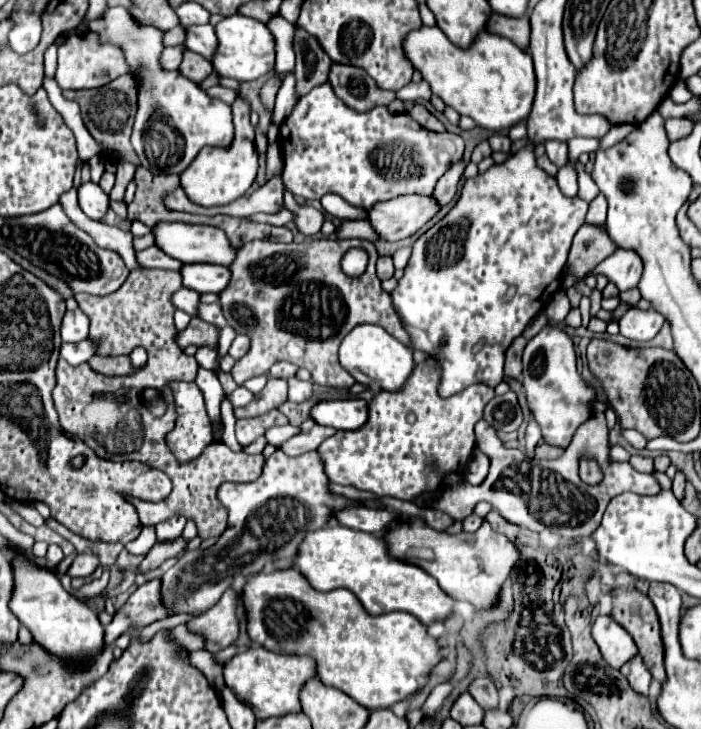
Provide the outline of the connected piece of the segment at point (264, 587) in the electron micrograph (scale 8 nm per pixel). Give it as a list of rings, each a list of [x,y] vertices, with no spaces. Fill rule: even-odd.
[[[284,569],[274,573],[258,573],[250,577],[244,585],[244,603],[248,611],[248,635],[254,643],[288,655],[310,655],[318,663],[318,679],[330,687],[336,687],[358,701],[362,707],[388,709],[394,703],[420,691],[418,679],[428,679],[432,667],[442,661],[442,647],[438,639],[426,633],[426,625],[420,623],[410,613],[386,613],[386,615],[368,615],[362,603],[352,591],[334,589],[334,591],[316,591],[308,585],[306,577],[298,569]]]

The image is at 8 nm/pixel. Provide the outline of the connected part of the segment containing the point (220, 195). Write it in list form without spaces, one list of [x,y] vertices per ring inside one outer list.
[[[240,97],[232,103],[234,113],[234,127],[236,135],[228,147],[206,147],[202,153],[198,153],[198,161],[186,169],[186,173],[180,175],[180,185],[186,191],[186,195],[204,207],[218,207],[228,205],[236,199],[240,199],[254,183],[256,171],[258,171],[258,151],[254,145],[254,127],[250,125],[250,105]]]

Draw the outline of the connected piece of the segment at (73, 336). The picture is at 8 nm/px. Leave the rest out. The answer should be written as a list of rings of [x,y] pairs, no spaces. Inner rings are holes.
[[[74,309],[74,311],[68,311],[62,319],[62,341],[70,341],[70,343],[76,343],[76,341],[82,341],[86,339],[88,335],[88,327],[90,327],[90,319],[88,315],[82,311],[82,309]]]

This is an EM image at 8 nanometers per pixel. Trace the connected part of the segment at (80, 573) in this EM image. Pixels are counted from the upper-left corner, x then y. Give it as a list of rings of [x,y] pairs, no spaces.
[[[86,551],[86,553],[76,555],[76,559],[74,559],[72,565],[68,567],[66,575],[70,575],[72,579],[74,579],[74,577],[90,577],[90,575],[96,571],[96,567],[98,567],[96,555],[92,555],[90,551]]]

